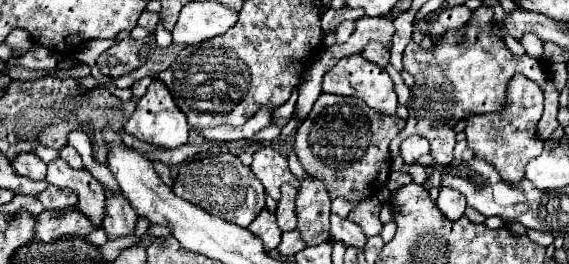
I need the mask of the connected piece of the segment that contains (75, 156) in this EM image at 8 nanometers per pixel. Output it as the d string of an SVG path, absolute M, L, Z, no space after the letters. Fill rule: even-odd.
M65 145L65 147L61 149L61 157L63 157L63 161L67 161L67 165L71 165L73 169L83 169L81 155L79 155L71 145Z

